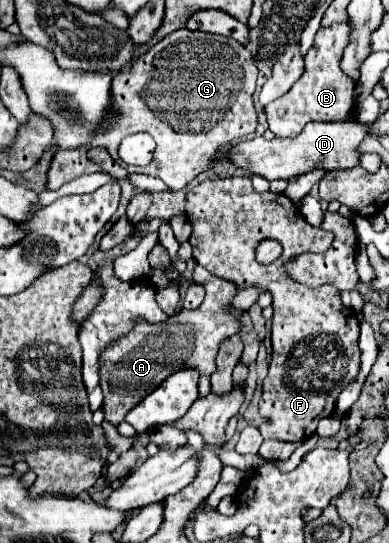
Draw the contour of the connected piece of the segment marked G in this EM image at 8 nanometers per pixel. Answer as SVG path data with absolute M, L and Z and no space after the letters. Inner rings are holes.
M187 28L167 34L165 38L161 38L161 42L157 42L141 58L137 58L137 62L133 62L127 72L123 70L113 78L111 96L113 96L113 106L117 108L117 120L113 122L113 126L107 132L99 134L89 146L81 146L77 150L55 150L55 158L49 168L47 188L57 190L81 174L97 172L99 170L97 164L91 162L87 156L87 152L95 146L107 148L111 158L119 162L117 148L121 140L137 132L147 132L155 138L157 148L155 148L153 162L143 168L135 168L127 164L123 166L129 172L141 172L141 174L161 178L171 190L185 188L201 172L207 172L213 166L221 146L233 146L235 144L233 140L239 140L255 132L257 128L257 110L253 104L255 82L257 82L257 66L255 66L253 54L245 46L241 46L237 40L223 38L209 32L193 32Z

